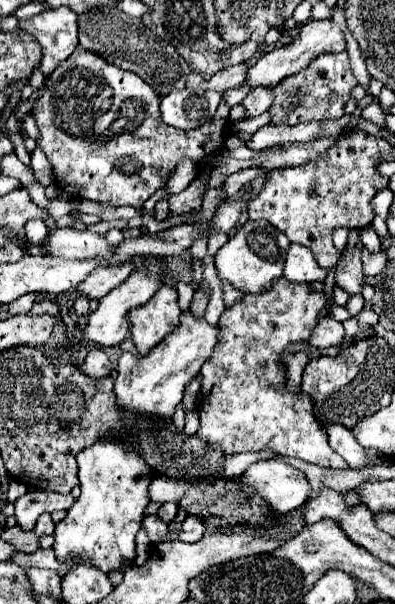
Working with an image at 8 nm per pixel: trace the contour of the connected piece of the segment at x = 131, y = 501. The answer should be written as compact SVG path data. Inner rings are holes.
M117 438L109 440L97 440L93 446L85 448L77 456L79 464L79 484L81 484L81 496L75 500L75 504L69 508L67 518L55 526L55 542L53 542L53 552L57 554L57 562L67 562L75 560L77 564L89 564L95 566L101 572L113 572L121 570L123 566L133 566L135 560L135 536L141 528L141 518L143 510L149 504L147 488L149 488L149 466L139 458L139 454L131 448L127 450L123 442Z

